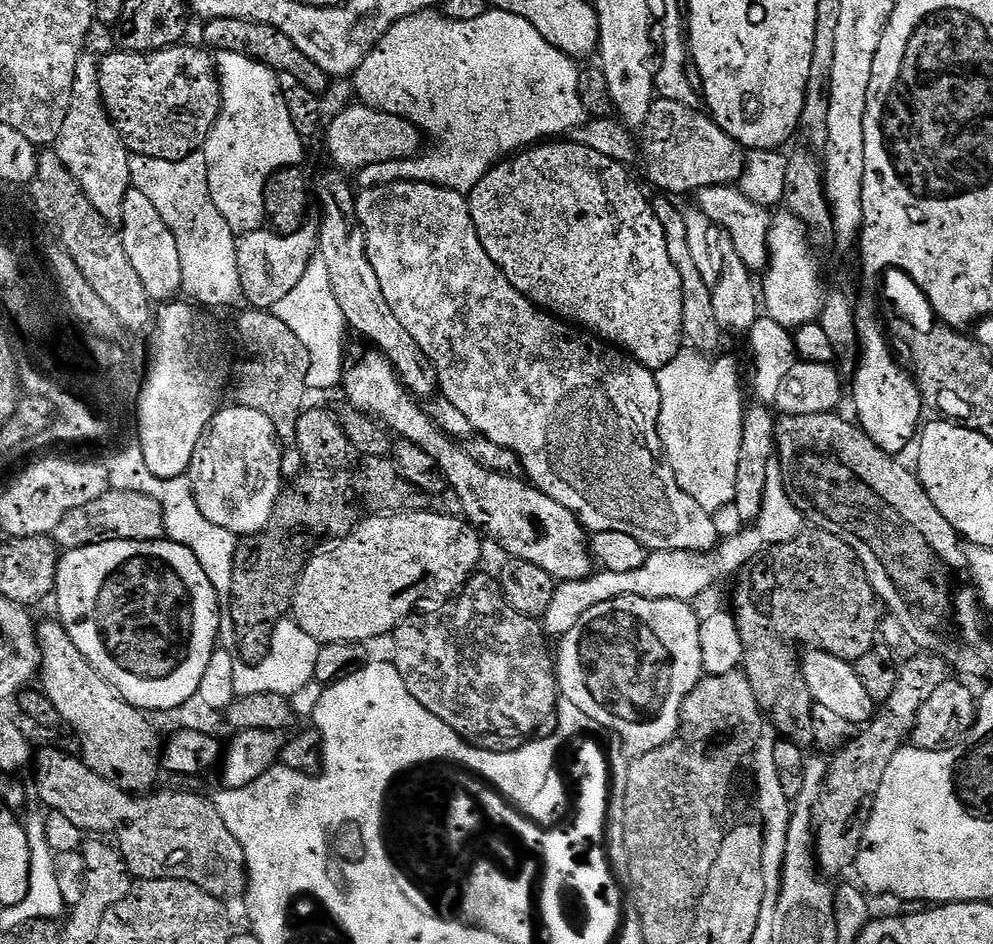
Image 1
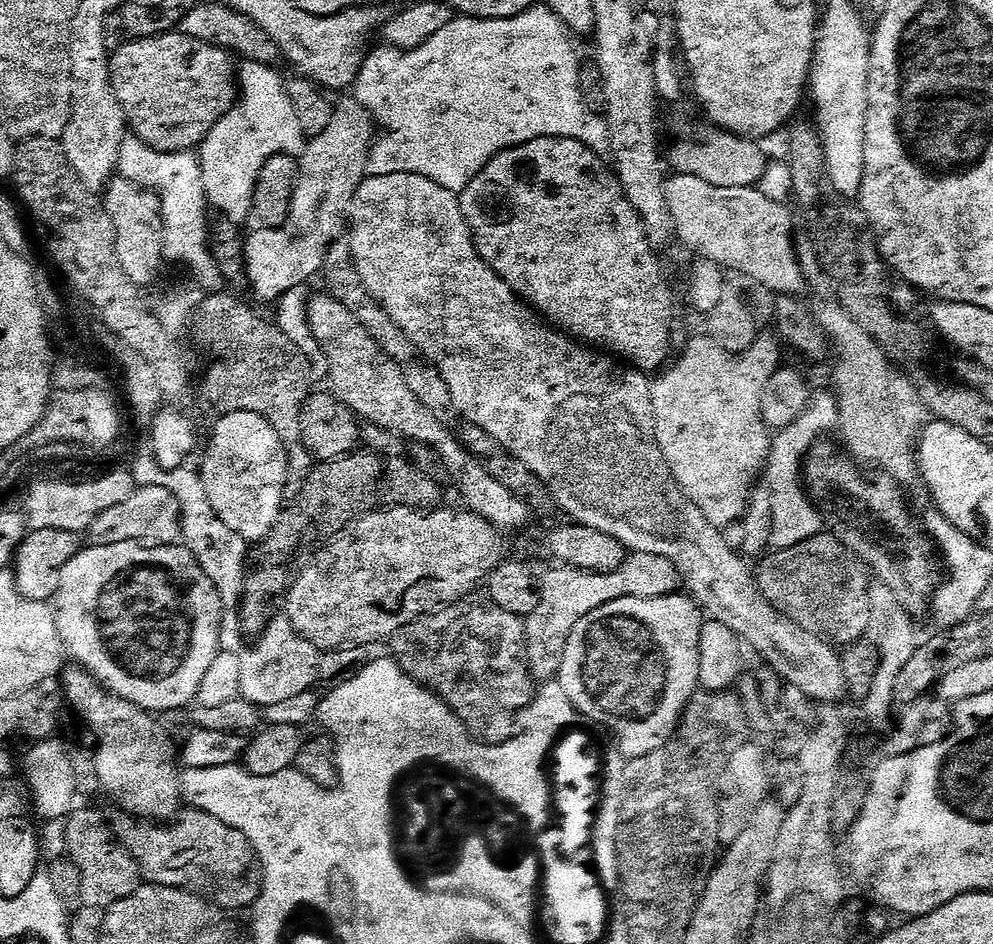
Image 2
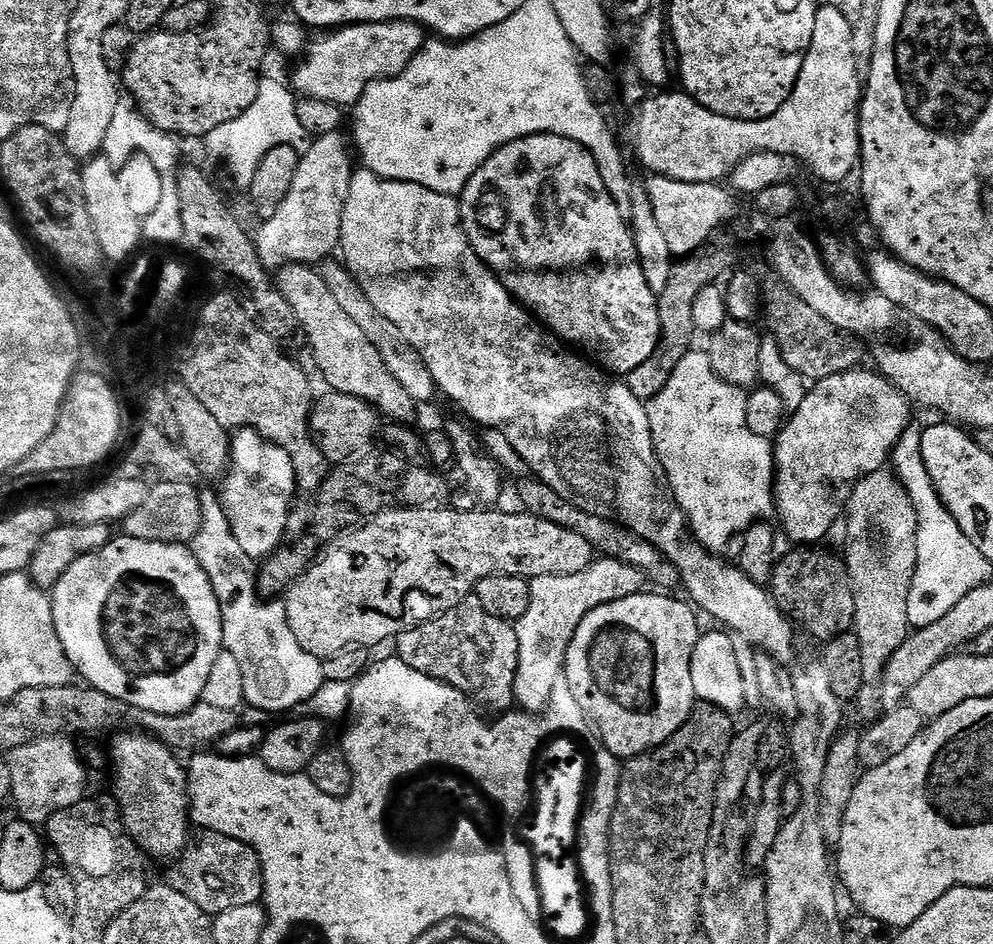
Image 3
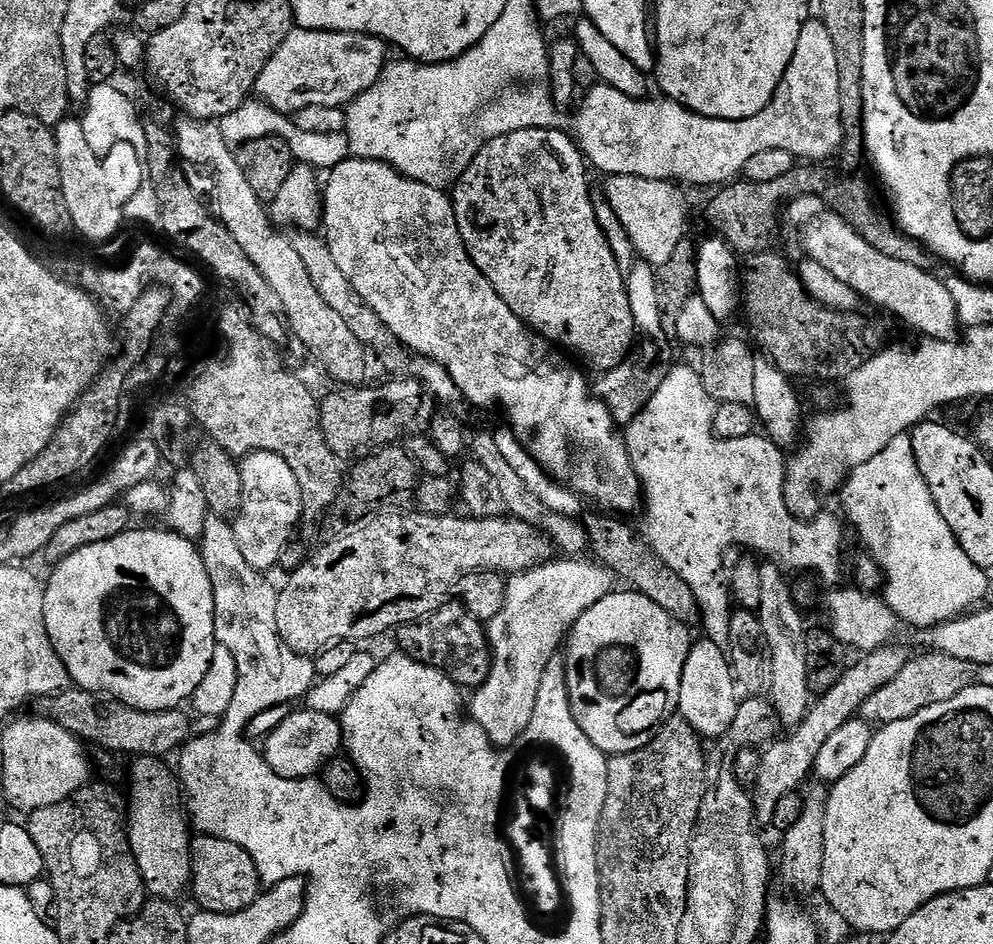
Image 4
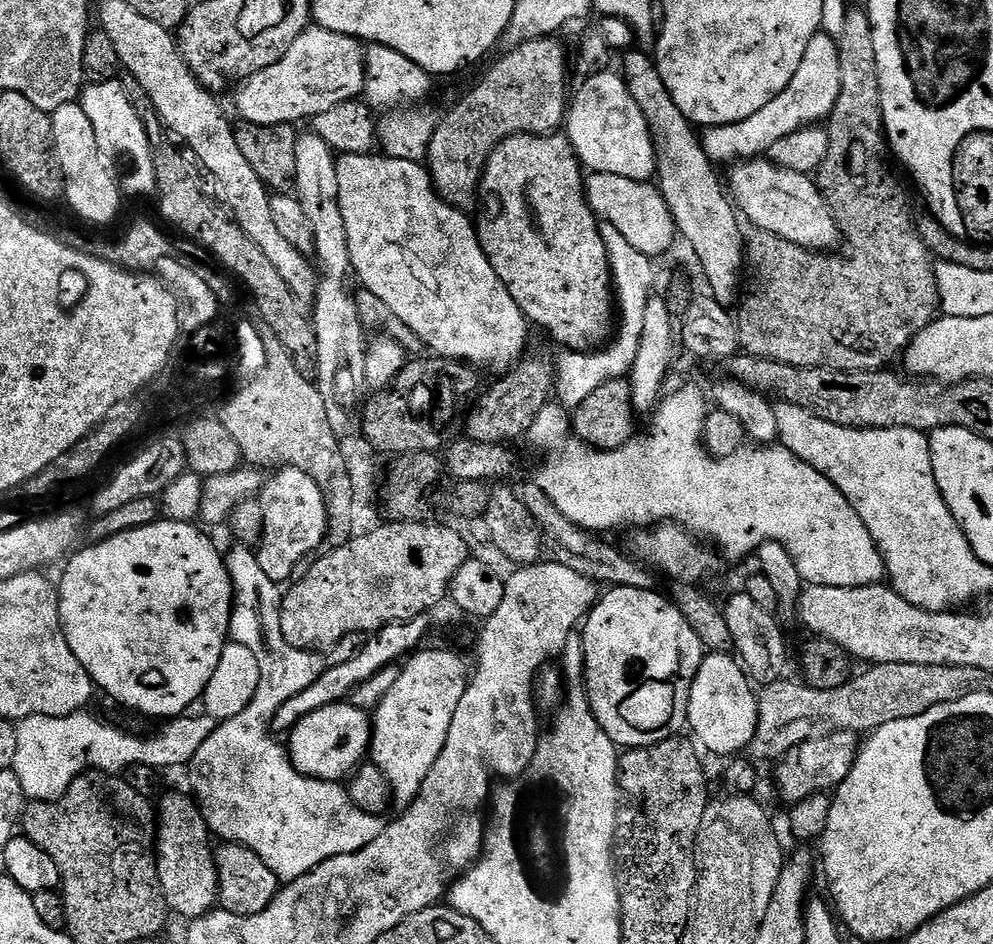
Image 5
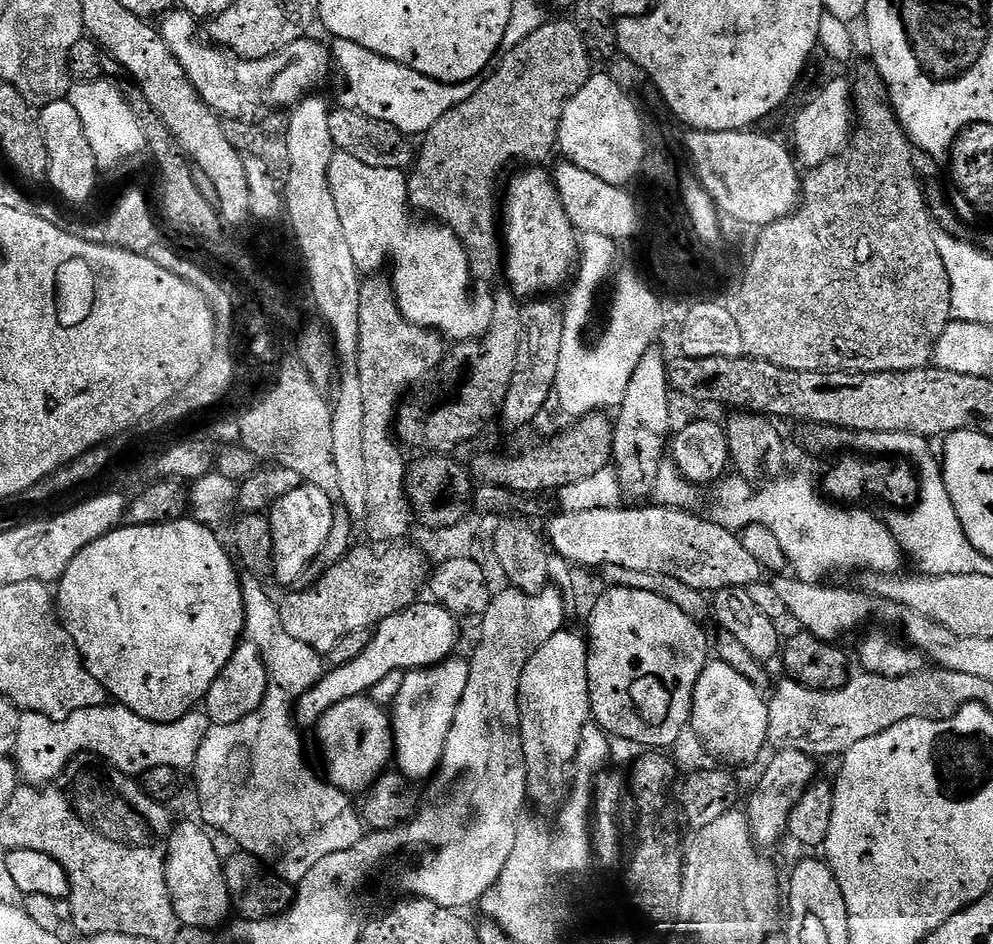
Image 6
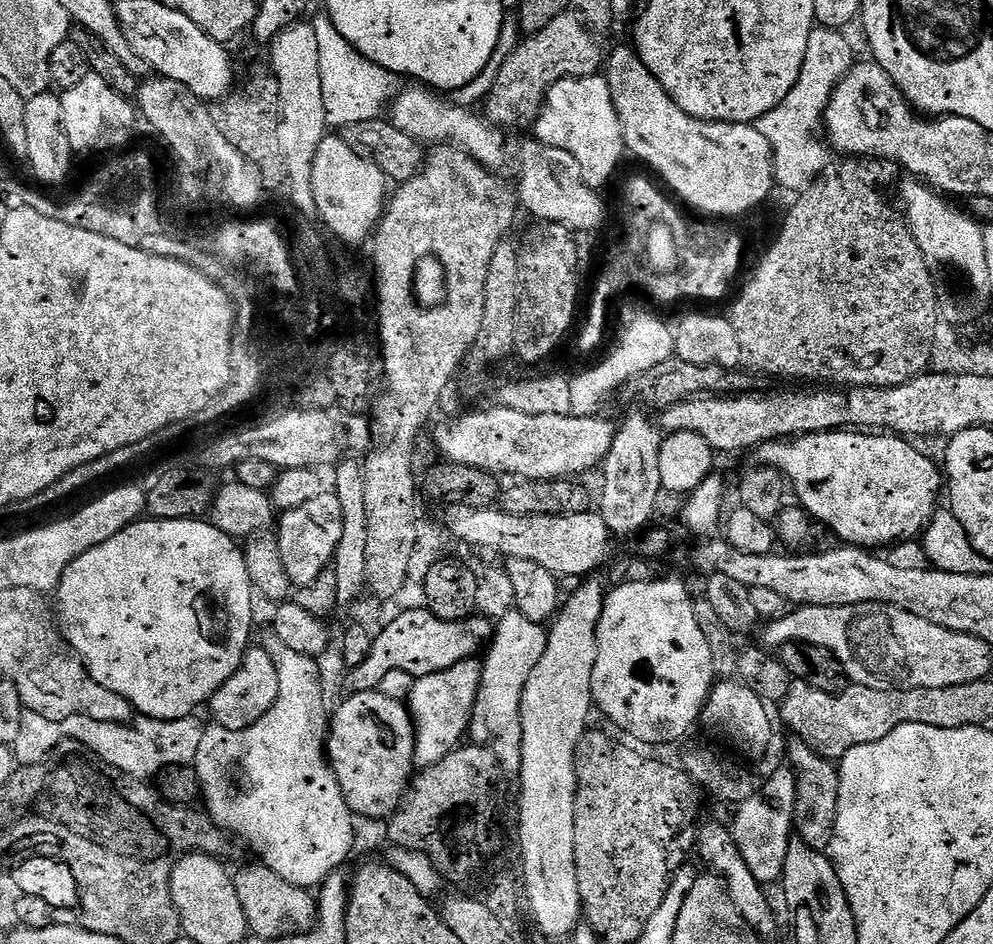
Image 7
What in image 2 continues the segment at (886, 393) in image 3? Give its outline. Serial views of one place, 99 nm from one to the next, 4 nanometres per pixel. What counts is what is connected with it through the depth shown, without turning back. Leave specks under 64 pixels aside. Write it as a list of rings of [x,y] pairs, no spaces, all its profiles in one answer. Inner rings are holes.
[[[831,391],[820,392],[809,399],[806,410],[790,426],[779,429],[771,437],[766,467],[762,472],[763,483],[770,490],[770,510],[772,511],[772,543],[773,549],[798,546],[798,542],[806,542],[810,538],[821,535],[822,524],[816,505],[806,495],[802,479],[802,465],[808,452],[825,439],[828,431],[838,424],[836,397]]]

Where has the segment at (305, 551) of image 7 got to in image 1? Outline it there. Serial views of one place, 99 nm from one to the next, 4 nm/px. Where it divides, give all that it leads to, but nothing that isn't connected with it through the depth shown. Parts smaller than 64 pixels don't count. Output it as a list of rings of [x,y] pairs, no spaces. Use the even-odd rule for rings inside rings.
[[[221,407],[206,426],[186,475],[192,481],[198,510],[216,526],[232,531],[237,538],[245,538],[253,536],[264,524],[273,498],[281,494],[282,445],[274,422],[266,414],[231,407]]]

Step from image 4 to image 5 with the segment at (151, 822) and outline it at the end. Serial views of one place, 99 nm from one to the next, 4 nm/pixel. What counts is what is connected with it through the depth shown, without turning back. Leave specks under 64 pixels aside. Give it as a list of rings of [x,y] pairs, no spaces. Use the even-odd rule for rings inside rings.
[[[168,792],[159,797],[158,819],[154,824],[154,853],[157,876],[164,891],[167,907],[191,922],[217,907],[220,883],[216,873],[213,845],[208,845],[210,833],[204,815],[191,795]]]

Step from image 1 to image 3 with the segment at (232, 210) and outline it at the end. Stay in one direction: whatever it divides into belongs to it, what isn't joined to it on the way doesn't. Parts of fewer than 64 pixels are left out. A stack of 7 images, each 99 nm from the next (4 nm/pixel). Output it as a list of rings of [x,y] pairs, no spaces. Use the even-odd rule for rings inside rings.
[[[261,79],[258,98],[254,98],[254,106],[250,106],[250,110],[234,118],[234,122],[226,122],[226,126],[218,126],[218,130],[210,130],[210,134],[206,137],[209,150],[228,167],[233,182],[242,190],[250,188],[259,164],[270,150],[283,144],[293,143],[292,128],[297,127],[297,97],[285,81],[284,84],[280,80]]]

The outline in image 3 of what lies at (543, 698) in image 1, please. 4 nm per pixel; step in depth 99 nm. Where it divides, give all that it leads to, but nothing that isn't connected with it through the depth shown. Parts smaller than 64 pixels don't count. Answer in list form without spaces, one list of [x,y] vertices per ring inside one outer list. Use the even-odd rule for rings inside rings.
[[[473,594],[456,608],[435,620],[408,629],[394,641],[395,655],[406,666],[443,684],[454,686],[473,704],[492,712],[513,707],[518,670],[518,634],[509,621],[486,614],[482,602]]]

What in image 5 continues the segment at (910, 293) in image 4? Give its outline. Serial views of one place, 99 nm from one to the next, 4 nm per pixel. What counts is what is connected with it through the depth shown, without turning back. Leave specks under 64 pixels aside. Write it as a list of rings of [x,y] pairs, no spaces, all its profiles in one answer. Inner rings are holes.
[[[767,158],[745,160],[737,163],[726,176],[726,188],[734,201],[735,207],[742,213],[743,219],[748,220],[760,232],[768,232],[772,236],[782,238],[786,242],[807,248],[817,254],[828,254],[839,249],[842,244],[842,233],[836,225],[836,217],[828,206],[828,200],[820,190],[820,185],[811,175],[779,168]]]

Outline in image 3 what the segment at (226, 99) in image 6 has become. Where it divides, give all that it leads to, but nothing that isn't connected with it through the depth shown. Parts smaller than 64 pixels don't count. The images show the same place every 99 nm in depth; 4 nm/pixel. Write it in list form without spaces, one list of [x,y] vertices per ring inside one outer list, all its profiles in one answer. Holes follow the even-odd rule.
[[[412,20],[349,24],[317,36],[320,37],[313,44],[311,41],[307,45],[306,51],[299,61],[301,64],[297,66],[292,80],[290,79],[291,87],[301,97],[309,100],[322,100],[341,106],[355,106],[362,98],[362,94],[370,82],[402,74],[402,70],[406,70],[406,66],[410,66],[411,60],[424,49],[426,43],[426,30],[421,24],[416,24]]]

